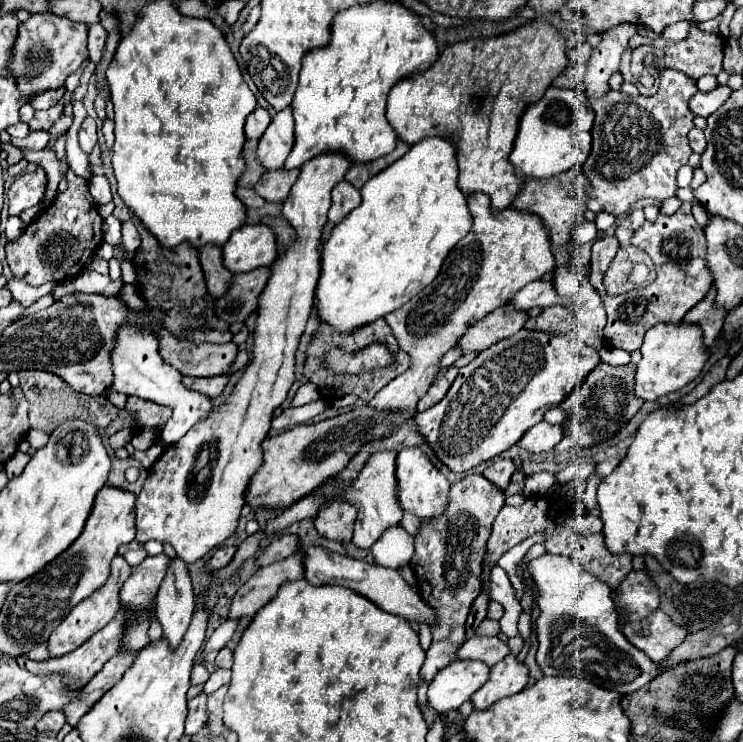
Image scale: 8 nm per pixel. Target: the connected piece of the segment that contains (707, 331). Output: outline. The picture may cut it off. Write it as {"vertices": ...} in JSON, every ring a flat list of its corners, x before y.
{"vertices":[[715,287,683,319,683,323,687,323,687,325,699,325,703,329,703,343,705,343,705,347,711,347,715,343,715,339,717,339,717,335,719,335,719,331,723,327,721,325,723,317,727,315,727,311,723,311,723,309,713,309,713,299,715,299]]}

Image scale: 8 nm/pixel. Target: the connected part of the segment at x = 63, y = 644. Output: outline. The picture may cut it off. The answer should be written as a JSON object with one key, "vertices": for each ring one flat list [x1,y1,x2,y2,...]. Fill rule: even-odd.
{"vertices":[[115,557,113,559,113,567,111,567,111,575,107,579,107,583,97,591,93,593,89,599,81,601,69,615,65,621,61,621,61,625,55,627,55,631,51,633,47,645,49,645,49,655,51,657,61,657,61,655,67,655,71,651,75,651,77,647,81,647,81,643,85,643,91,635,95,635,95,631,99,631,101,627,105,627,119,611,119,589,121,585,125,583,125,579,131,575,131,567,125,563,123,557]]}

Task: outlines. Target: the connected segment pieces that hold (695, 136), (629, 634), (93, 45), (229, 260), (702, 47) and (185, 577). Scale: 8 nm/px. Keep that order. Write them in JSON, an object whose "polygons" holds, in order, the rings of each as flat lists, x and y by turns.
{"polygons":[[[695,127,689,131,689,143,691,143,691,149,695,153,703,153,705,147,707,147,707,141,705,141,703,131,701,129,695,129]],[[653,611,649,617,641,621,629,621,621,627,621,633,625,639,641,649,651,661,659,663,663,661,669,651,673,651,679,643,683,643,687,631,675,623,663,613,663,611]],[[99,23,89,25,89,45,87,45,87,49,89,49,89,59,93,63,101,61,105,39,107,39,107,31]],[[245,225,235,229,229,241,223,245,223,259,225,259,225,267,233,273,247,273,257,267,269,267,277,259,273,231,267,225]],[[697,25,691,27,691,35,681,43,635,35,629,47,637,47,645,43,653,47,661,47,665,53,664,65,689,75,691,79,699,79,703,75,717,75,721,71,725,41,719,35,701,33]],[[173,557,161,587,157,591,157,619,163,625,163,635,177,647,191,623,195,609,195,593,187,565]]]}

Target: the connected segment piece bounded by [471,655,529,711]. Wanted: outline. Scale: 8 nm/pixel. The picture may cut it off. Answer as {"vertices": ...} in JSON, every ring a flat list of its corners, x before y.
{"vertices":[[509,655,501,663,491,667,489,681,471,697,475,711,485,711,497,699,509,697,517,691,523,691,523,687,529,683,529,669,525,663,519,663,515,655]]}

